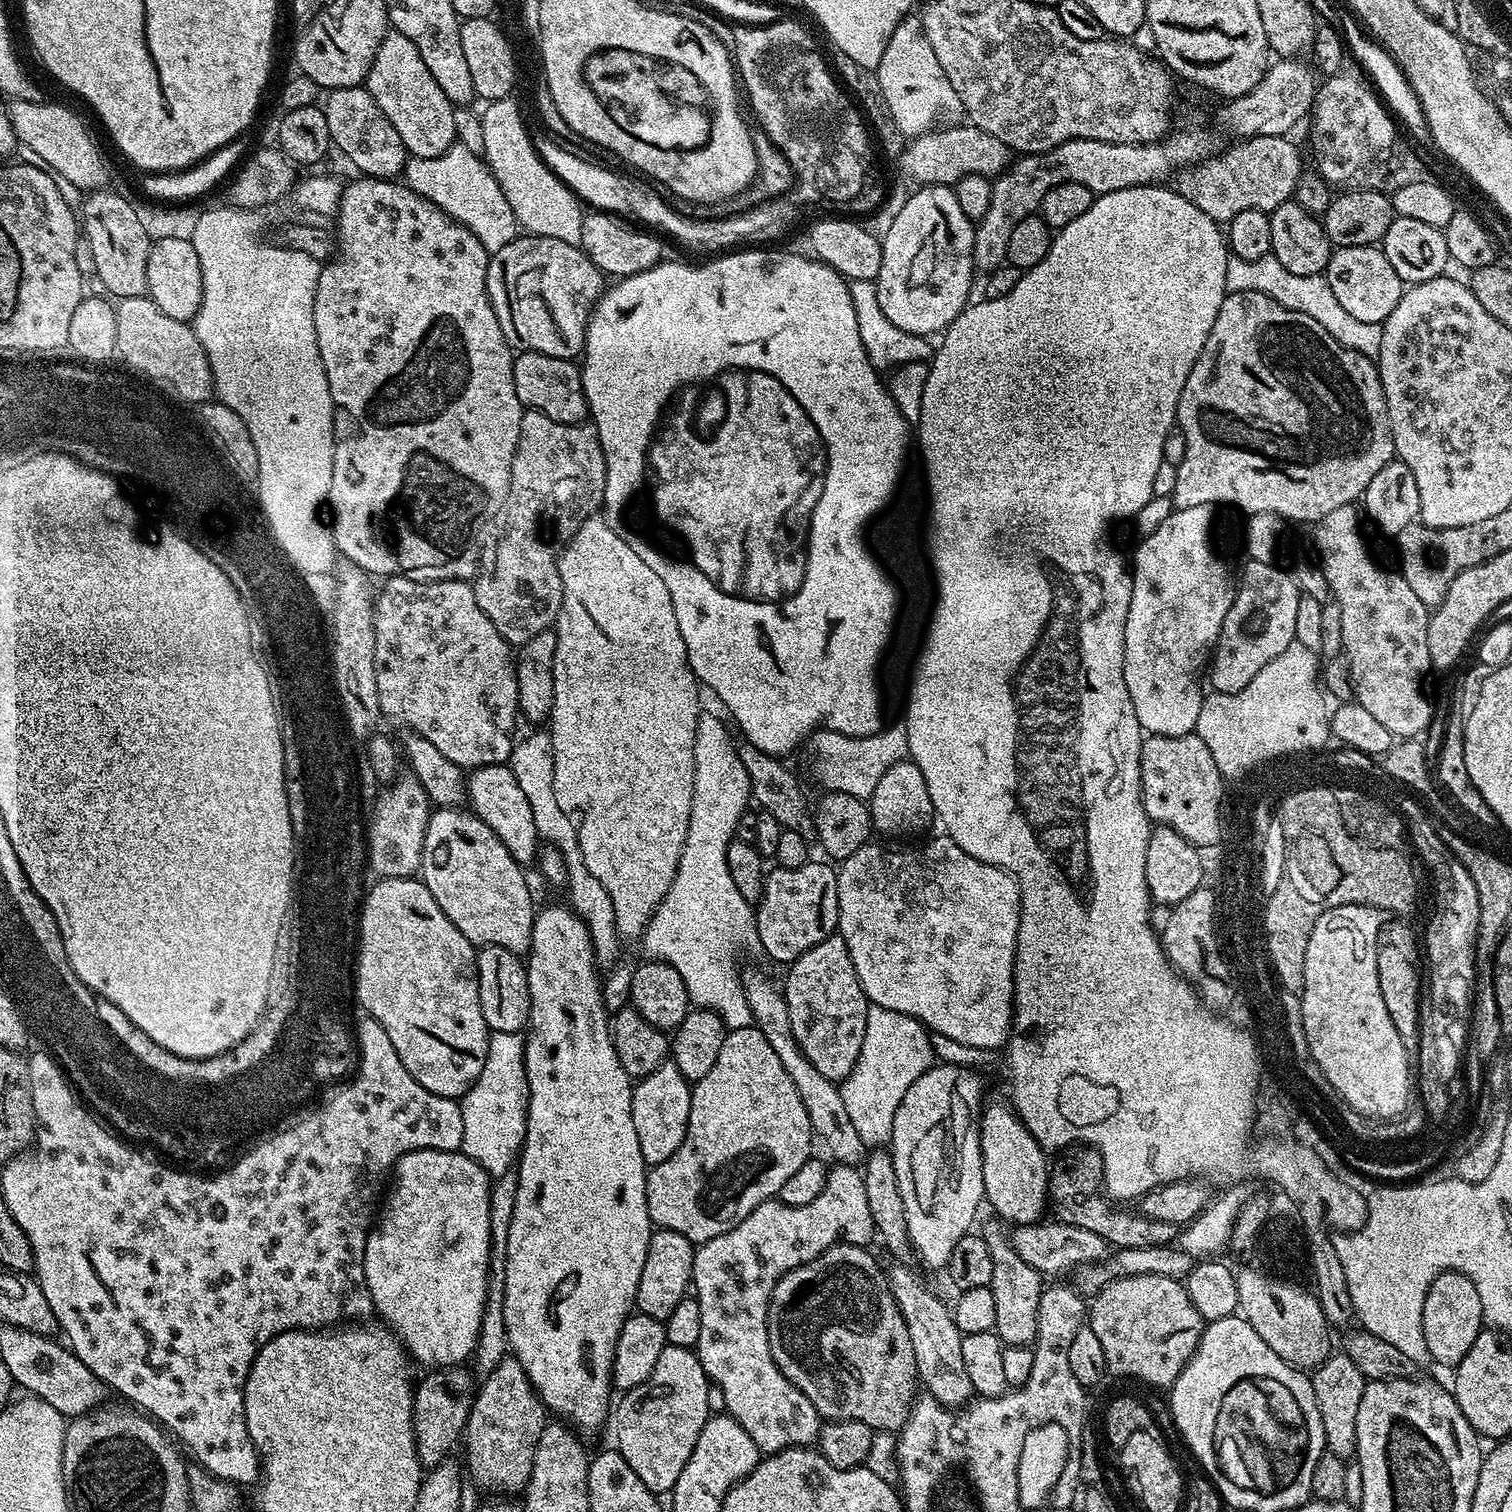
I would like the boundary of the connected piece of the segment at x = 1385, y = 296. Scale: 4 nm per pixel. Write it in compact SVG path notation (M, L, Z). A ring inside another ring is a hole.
M1350 246L1349 248L1338 248L1333 251L1330 262L1326 269L1326 279L1330 282L1330 290L1338 297L1339 304L1347 310L1354 318L1361 322L1383 325L1385 318L1398 306L1398 298L1402 298L1406 287L1404 280L1398 278L1394 266L1390 266L1390 258L1386 258L1383 247L1373 246Z

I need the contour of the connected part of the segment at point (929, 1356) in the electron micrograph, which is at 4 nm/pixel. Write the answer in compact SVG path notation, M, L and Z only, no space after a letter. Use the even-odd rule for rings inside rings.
M904 1262L893 1263L893 1268L887 1269L888 1285L898 1302L898 1308L902 1310L906 1330L910 1330L910 1343L914 1346L914 1362L916 1374L921 1385L926 1387L927 1395L933 1396L944 1408L960 1410L973 1399L974 1393L970 1386L970 1377L966 1374L966 1366L962 1363L962 1334L954 1322L949 1305L943 1304L922 1281L918 1280L914 1273Z

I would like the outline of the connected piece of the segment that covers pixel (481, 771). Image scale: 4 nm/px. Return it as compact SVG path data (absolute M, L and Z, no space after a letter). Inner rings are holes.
M495 764L473 768L467 782L471 811L475 812L482 822L486 822L486 826L490 826L494 834L498 834L502 846L510 850L512 857L521 866L535 865L542 841L534 826L534 810L530 810L530 801L526 799L522 786L518 786L518 778L514 778L511 767L508 764Z

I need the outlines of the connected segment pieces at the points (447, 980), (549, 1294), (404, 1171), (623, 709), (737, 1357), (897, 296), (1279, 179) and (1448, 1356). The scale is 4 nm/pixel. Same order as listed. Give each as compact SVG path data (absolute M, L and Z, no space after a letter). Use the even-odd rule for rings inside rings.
M406 876L394 878L372 892L360 933L364 935L364 952L360 965L360 995L355 998L359 1006L386 1030L394 1050L398 1050L398 1058L402 1058L402 1066L410 1070L414 1082L451 1100L463 1098L478 1074L482 1074L482 1066L486 1066L490 1035L478 998L477 949L460 933L458 926L442 914L423 879Z
M563 906L564 908L544 908L536 912L536 921L532 927L532 944L528 947L526 953L526 967L528 969L528 985L530 986L530 1018L528 1019L528 1027L526 1029L526 1039L524 1041L524 1065L526 1066L526 1078L528 1079L528 1121L526 1122L526 1134L524 1135L524 1147L520 1150L518 1157L518 1188L517 1197L514 1201L513 1220L510 1222L509 1230L509 1252L506 1254L506 1288L505 1288L505 1330L507 1334L507 1347L510 1349L511 1355L516 1357L518 1362L522 1362L522 1370L526 1370L526 1374L530 1378L530 1382L534 1386L534 1390L540 1396L540 1401L543 1402L545 1409L549 1413L557 1412L557 1417L563 1418L573 1429L581 1430L580 1428L596 1428L604 1419L609 1419L610 1404L608 1408L608 1399L614 1393L614 1385L612 1382L612 1363L614 1362L614 1350L618 1342L618 1334L622 1334L622 1326L626 1322L626 1318L633 1311L636 1303L636 1295L638 1294L638 1278L642 1278L642 1266L646 1266L646 1250L650 1246L650 1238L654 1231L654 1225L648 1207L646 1206L646 1178L648 1173L646 1165L642 1158L642 1149L638 1147L638 1133L634 1130L634 1118L632 1117L632 1089L634 1087L633 1077L626 1074L626 1070L622 1070L622 1062L618 1062L618 1054L614 1050L614 1042L612 1041L612 1030L610 1027L610 1013L604 1008L604 990L602 987L602 976L596 973L596 964L598 965L598 957L596 949L592 946L592 939L588 933L588 927L584 925L583 920L572 911L571 907Z
M419 1148L400 1157L390 1180L390 1188L391 1184L392 1193L389 1194L388 1201L386 1201L386 1196L382 1207L379 1209L378 1219L373 1223L366 1238L366 1250L364 1251L366 1286L370 1290L375 1315L377 1317L380 1315L381 1318L379 1317L379 1319L395 1332L409 1357L417 1365L419 1365L418 1363L432 1364L428 1366L433 1369L463 1365L464 1359L468 1360L476 1350L476 1343L479 1340L480 1327L483 1322L484 1303L487 1296L487 1274L490 1264L490 1202L493 1179L482 1166L478 1166L478 1162L474 1162L474 1158L467 1156L463 1150L439 1152L433 1148Z
M603 515L587 516L574 538L564 547L560 554L560 577L562 578L562 606L556 616L554 631L556 649L554 650L554 698L550 717L550 735L552 738L552 761L554 762L554 802L558 802L558 810L570 818L576 831L578 846L582 854L582 862L598 882L610 894L610 902L614 906L614 922L616 931L628 940L643 937L644 928L656 913L657 906L666 898L670 886L674 882L674 874L678 870L678 862L682 858L682 850L686 842L686 830L690 830L690 806L694 798L694 746L696 745L696 727L702 715L700 709L701 685L692 673L688 661L686 642L682 638L682 630L678 630L678 618L674 614L674 602L670 598L670 590L666 590L666 582L638 558L638 554L624 541L623 535L612 527Z
M837 1163L828 1168L828 1180L814 1202L806 1206L786 1206L779 1198L767 1200L746 1214L734 1230L726 1230L726 1234L718 1234L718 1238L710 1238L695 1249L691 1287L702 1310L702 1330L694 1351L715 1391L716 1388L720 1391L728 1407L725 1408L727 1415L734 1417L738 1426L754 1438L761 1453L771 1454L787 1448L815 1445L822 1423L810 1398L806 1398L798 1386L785 1378L770 1354L768 1303L774 1286L790 1270L808 1264L836 1244L871 1245L875 1231L876 1224L870 1218L870 1205L866 1202L863 1175L855 1167Z
M929 184L915 191L882 232L882 270L878 270L876 289L882 314L898 330L932 338L953 324L969 303L976 230L973 221L962 214L951 187Z
M1250 136L1236 142L1225 156L1213 154L1206 160L1200 160L1197 164L1180 169L1175 173L1174 190L1186 202L1194 202L1202 214L1206 214L1211 220L1227 222L1234 218L1234 214L1242 214L1242 210L1262 210L1271 213L1282 202L1293 199L1296 194L1301 173L1306 165L1300 161L1300 152L1296 144L1288 136Z
M1443 1272L1430 1282L1430 1290L1426 1294L1425 1308L1422 1310L1422 1328L1428 1346L1428 1355L1440 1364L1455 1366L1466 1358L1470 1346L1474 1346L1474 1338L1485 1327L1482 1298L1478 1294L1478 1286L1470 1282L1470 1278L1461 1272Z

